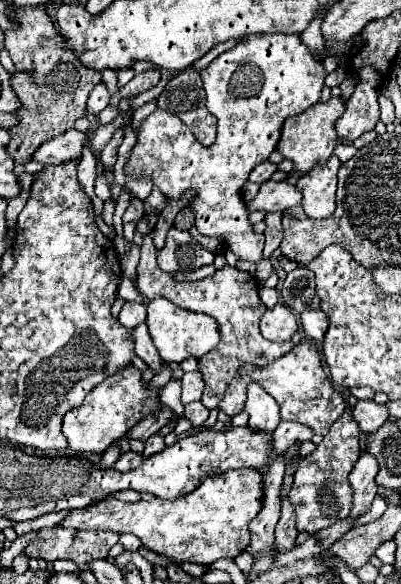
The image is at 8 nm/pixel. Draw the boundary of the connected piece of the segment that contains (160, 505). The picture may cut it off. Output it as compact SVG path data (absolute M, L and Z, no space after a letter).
M239 468L239 470L227 470L225 474L217 474L213 478L207 478L193 494L187 494L185 498L177 500L161 500L153 498L151 502L139 500L139 502L121 502L113 496L97 502L93 508L87 510L71 510L71 514L61 522L63 528L75 528L75 530L113 530L117 534L131 532L135 534L145 548L165 554L177 562L195 562L195 564L211 564L219 558L235 558L249 546L249 522L261 512L263 504L263 480L261 472L253 468Z

